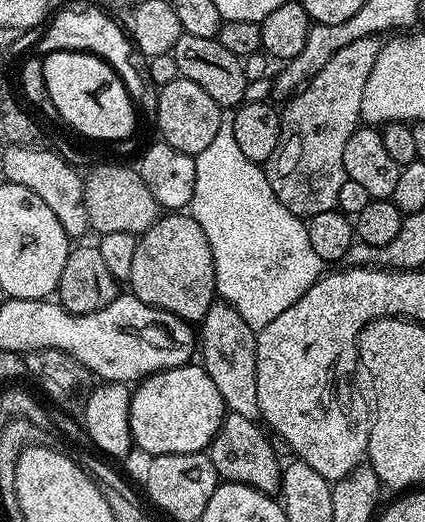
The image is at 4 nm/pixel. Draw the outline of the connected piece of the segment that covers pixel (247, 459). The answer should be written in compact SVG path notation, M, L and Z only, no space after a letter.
M229 412L210 442L207 454L222 481L231 484L252 484L254 488L260 488L270 494L280 489L282 461L277 461L280 460L279 453L273 448L272 439L256 420L248 421L242 414Z

